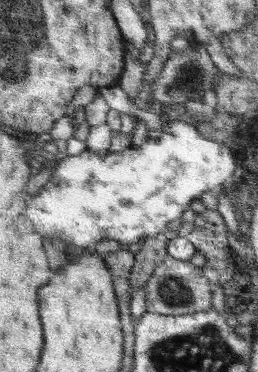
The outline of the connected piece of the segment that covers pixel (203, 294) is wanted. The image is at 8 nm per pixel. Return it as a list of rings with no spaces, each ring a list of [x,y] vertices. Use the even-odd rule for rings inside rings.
[[[166,255],[164,260],[153,269],[146,286],[146,311],[166,316],[184,316],[212,306],[212,283],[202,275],[200,267],[190,261],[178,260]]]

